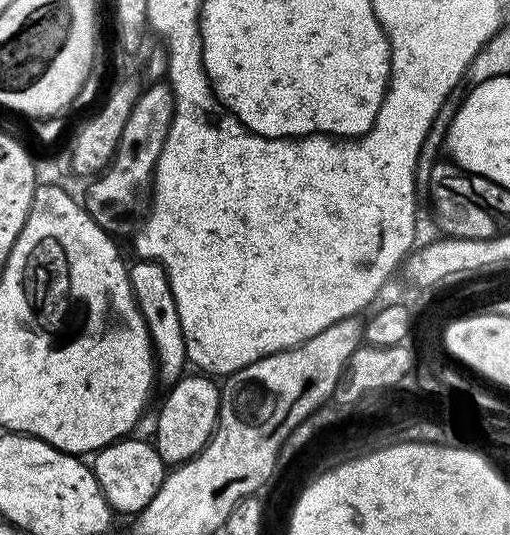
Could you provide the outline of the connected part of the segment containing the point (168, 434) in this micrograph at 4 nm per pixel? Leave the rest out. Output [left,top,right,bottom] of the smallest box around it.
[154,375,220,467]

